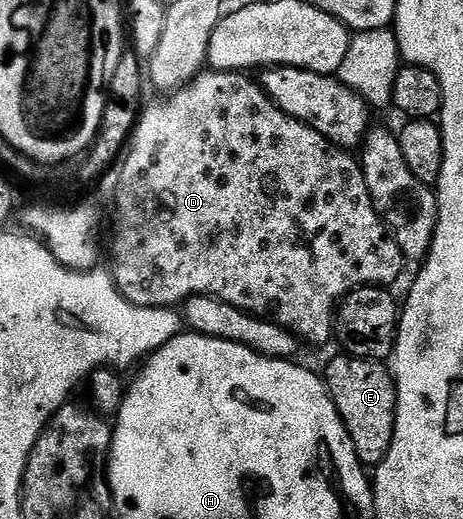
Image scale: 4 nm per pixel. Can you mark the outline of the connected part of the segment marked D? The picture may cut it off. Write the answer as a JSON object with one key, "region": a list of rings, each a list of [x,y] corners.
{"region":[[[201,72],[199,77],[195,77],[189,85],[183,89],[176,90],[161,105],[152,105],[143,110],[142,116],[137,124],[136,132],[133,133],[130,142],[130,148],[127,150],[126,156],[123,158],[122,166],[124,170],[120,173],[120,182],[116,185],[116,234],[112,237],[112,265],[110,264],[110,272],[112,278],[116,281],[116,286],[120,294],[124,296],[132,305],[138,307],[150,307],[151,309],[170,309],[173,307],[183,306],[185,301],[189,301],[191,297],[213,297],[222,303],[230,303],[230,307],[240,309],[243,313],[250,313],[253,317],[263,317],[266,321],[272,321],[278,327],[282,327],[286,331],[290,331],[305,346],[308,345],[324,345],[334,337],[334,322],[336,320],[336,310],[341,301],[348,294],[356,289],[365,287],[392,287],[392,284],[400,277],[400,272],[406,268],[406,262],[402,251],[396,245],[396,240],[391,232],[384,225],[383,219],[378,215],[378,211],[372,202],[370,191],[366,187],[366,179],[364,171],[360,167],[359,160],[349,150],[340,148],[339,145],[332,145],[322,135],[318,135],[318,131],[314,131],[308,125],[304,125],[298,119],[294,119],[290,115],[286,115],[280,108],[265,95],[264,90],[260,88],[255,80],[252,81],[251,76],[245,75],[243,72]]]}

